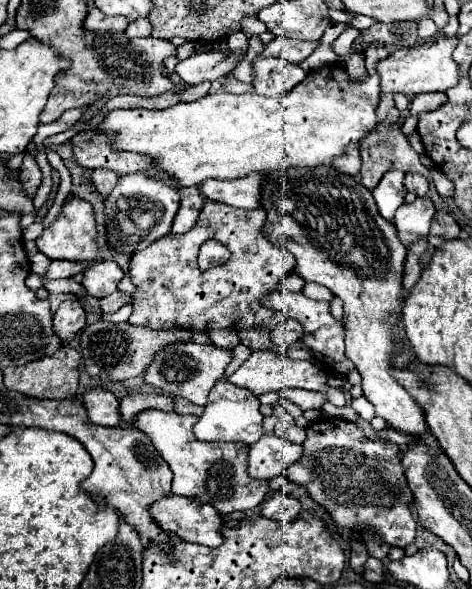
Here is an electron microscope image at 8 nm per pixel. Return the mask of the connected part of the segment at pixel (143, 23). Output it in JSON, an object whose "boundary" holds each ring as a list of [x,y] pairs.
{"boundary":[[[140,19],[140,21],[132,21],[126,29],[128,37],[148,37],[152,31],[152,25],[148,19]]]}

